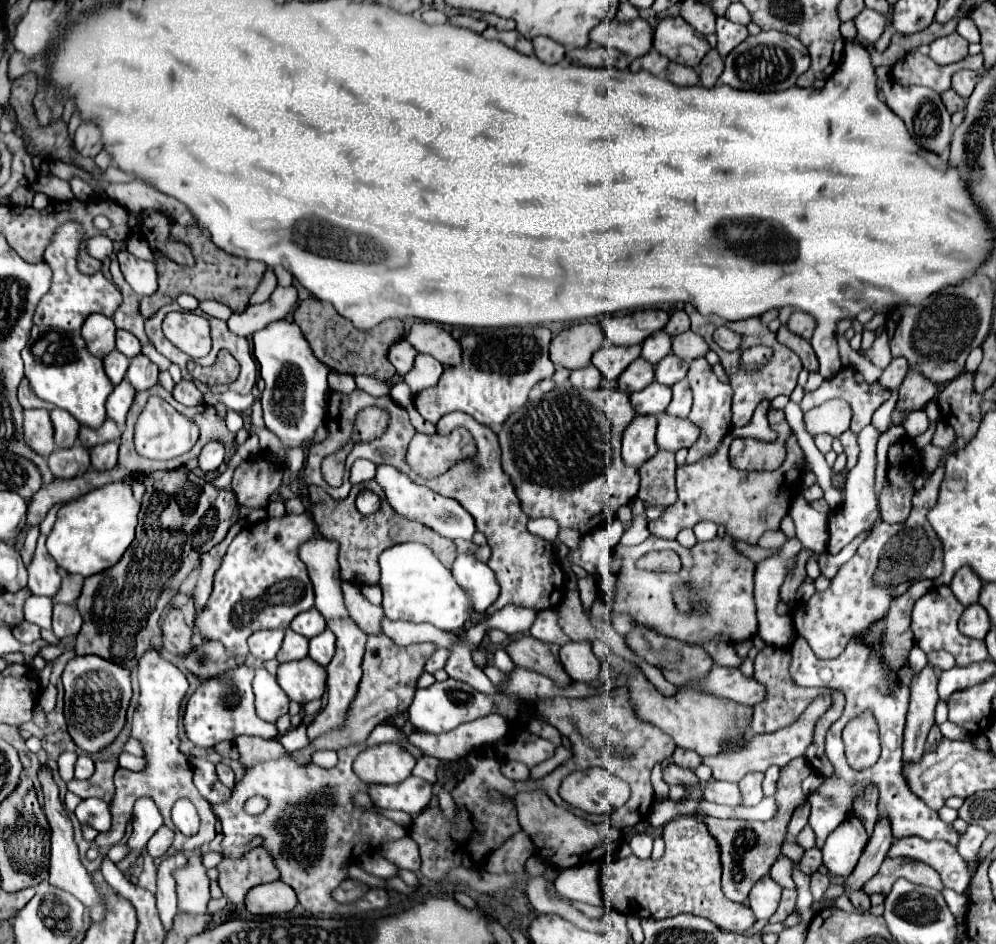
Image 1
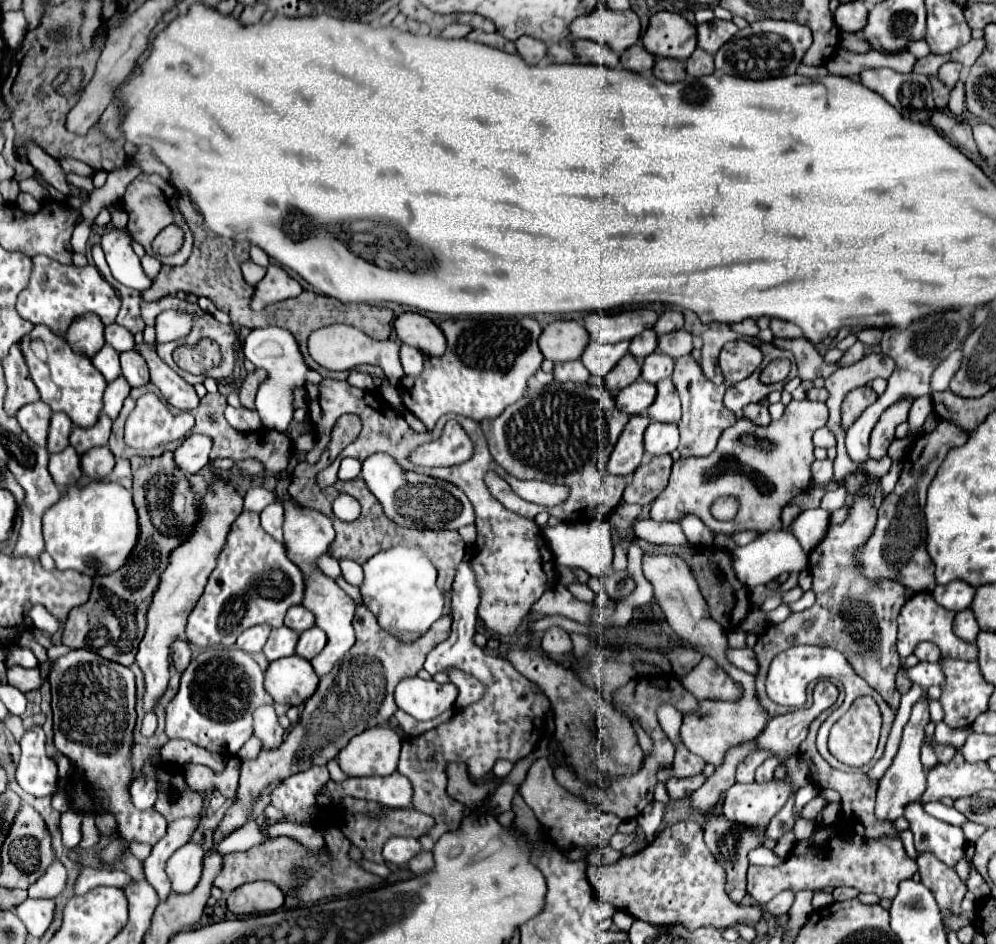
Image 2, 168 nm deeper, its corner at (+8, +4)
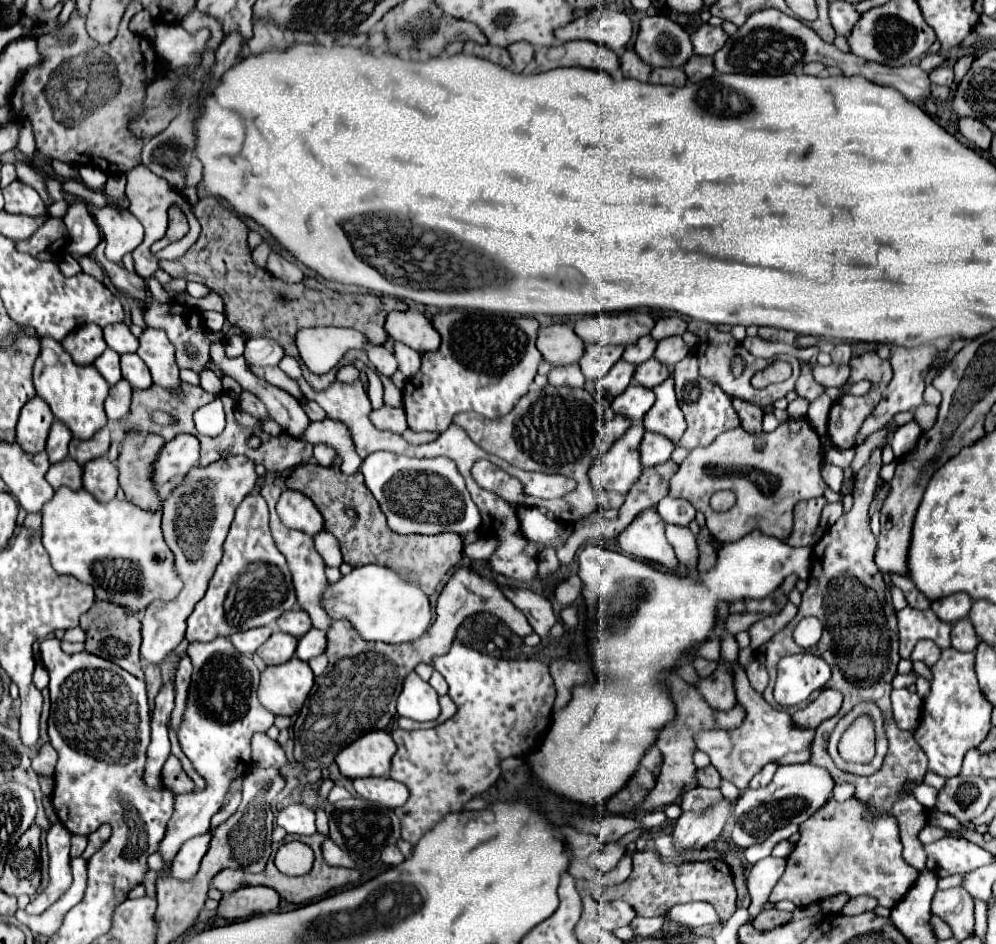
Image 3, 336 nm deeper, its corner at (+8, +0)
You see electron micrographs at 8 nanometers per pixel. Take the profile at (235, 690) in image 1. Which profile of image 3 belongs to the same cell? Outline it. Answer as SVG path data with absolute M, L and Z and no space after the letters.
M228 638L192 642L188 646L188 656L194 664L194 674L178 740L198 774L204 776L206 788L176 796L176 810L168 822L166 836L160 842L160 854L166 860L172 860L186 840L210 830L210 818L222 808L232 780L244 776L252 766L252 736L256 732L266 732L274 724L274 714L262 708L256 696L260 680L258 668L254 666L252 658L240 654Z

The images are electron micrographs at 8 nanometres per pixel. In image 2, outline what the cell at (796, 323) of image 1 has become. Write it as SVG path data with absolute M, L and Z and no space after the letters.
M774 318L770 322L770 330L774 332L774 336L778 338L800 338L802 336L802 330L798 326L794 326L792 322L786 322L786 320L780 320L780 318Z

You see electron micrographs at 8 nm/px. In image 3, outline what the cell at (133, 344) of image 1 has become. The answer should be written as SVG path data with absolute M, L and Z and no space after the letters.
M124 322L106 326L104 328L104 340L118 354L126 354L126 352L136 352L138 350L138 338L130 332L128 324L124 324Z

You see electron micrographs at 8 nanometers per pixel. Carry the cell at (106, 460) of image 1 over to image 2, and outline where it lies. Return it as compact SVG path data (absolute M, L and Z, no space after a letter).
M98 446L88 450L86 454L82 454L82 470L84 474L88 474L94 480L102 480L104 476L108 476L114 468L116 460L112 456L112 452L108 450L108 446Z

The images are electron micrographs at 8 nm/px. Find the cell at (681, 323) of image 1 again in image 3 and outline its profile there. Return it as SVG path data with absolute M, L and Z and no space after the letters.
M660 318L654 326L654 330L650 332L650 336L654 340L662 340L662 338L684 334L684 332L686 332L686 322L682 318Z

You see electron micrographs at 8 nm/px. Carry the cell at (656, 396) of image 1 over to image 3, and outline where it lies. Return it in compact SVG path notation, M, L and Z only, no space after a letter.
M630 384L618 398L614 398L612 410L620 416L626 416L626 418L638 422L652 408L654 400L656 400L656 396L652 390L638 386L638 384Z

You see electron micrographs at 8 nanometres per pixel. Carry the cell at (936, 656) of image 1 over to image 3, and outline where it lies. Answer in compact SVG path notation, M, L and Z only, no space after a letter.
M920 640L910 656L910 660L922 660L926 666L932 666L940 658L940 648L932 640Z

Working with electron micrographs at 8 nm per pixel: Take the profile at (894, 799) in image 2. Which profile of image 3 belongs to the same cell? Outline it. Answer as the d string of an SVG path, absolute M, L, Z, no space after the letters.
M916 784L916 786L910 786L912 794L916 796L916 800L920 804L924 804L928 810L934 810L936 808L936 800L938 800L938 790L926 786L926 784Z

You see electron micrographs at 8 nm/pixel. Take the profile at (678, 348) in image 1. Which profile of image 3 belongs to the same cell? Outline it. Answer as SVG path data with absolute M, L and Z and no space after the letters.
M670 336L670 338L664 338L658 342L654 358L664 362L666 366L674 366L682 358L686 358L686 354L688 354L688 346L684 344L682 336Z

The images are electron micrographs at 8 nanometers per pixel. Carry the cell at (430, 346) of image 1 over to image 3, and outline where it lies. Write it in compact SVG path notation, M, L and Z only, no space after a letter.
M418 310L390 312L386 318L386 332L394 340L404 342L420 354L438 350L440 346L440 334L432 326L432 322Z

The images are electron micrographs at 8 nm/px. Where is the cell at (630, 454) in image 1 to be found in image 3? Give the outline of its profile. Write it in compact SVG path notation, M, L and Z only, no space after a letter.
M632 426L618 442L614 442L614 446L602 454L590 468L590 480L592 480L592 486L596 492L604 490L612 490L612 492L618 492L618 494L628 494L630 486L640 478L640 472L642 472L642 466L640 466L640 452L638 452L638 446L642 442L642 436L644 436L644 428L642 426Z

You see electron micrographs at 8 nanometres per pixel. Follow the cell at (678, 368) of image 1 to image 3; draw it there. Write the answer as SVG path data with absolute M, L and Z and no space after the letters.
M650 358L650 360L646 360L646 362L642 362L642 364L636 366L634 382L638 382L644 388L654 388L654 386L662 384L668 376L670 376L668 366L662 364L662 362L658 362L656 358Z

